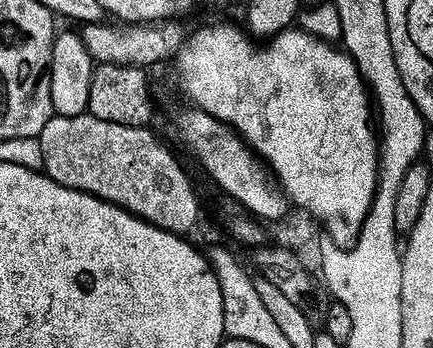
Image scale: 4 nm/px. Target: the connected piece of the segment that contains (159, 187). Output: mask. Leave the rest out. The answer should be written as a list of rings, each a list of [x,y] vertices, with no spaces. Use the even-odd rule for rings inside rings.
[[[87,112],[65,119],[52,116],[48,123],[44,123],[44,131],[40,131],[36,138],[39,151],[47,152],[41,168],[47,177],[64,187],[84,191],[102,201],[119,205],[132,215],[156,227],[167,229],[169,233],[189,234],[189,229],[198,221],[198,197],[194,194],[194,185],[190,182],[189,175],[182,170],[181,163],[174,158],[173,151],[156,134],[149,133],[150,131],[146,127],[137,129],[131,125],[108,123],[104,119],[96,119]],[[57,141],[59,141],[58,153],[62,158],[58,158],[56,150],[50,149],[50,145],[56,144]]]

